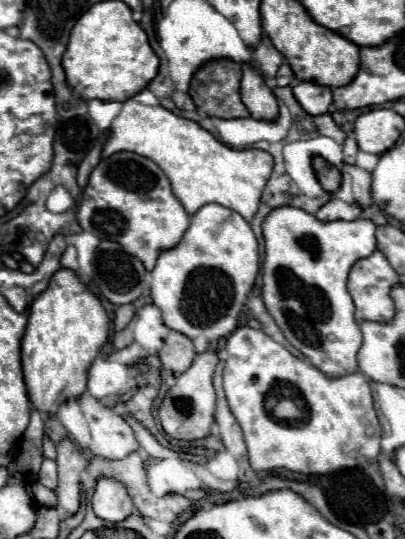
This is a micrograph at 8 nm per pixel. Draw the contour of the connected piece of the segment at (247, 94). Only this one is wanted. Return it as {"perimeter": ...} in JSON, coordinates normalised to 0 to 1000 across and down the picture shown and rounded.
{"perimeter":[[[600,119],[600,148],[595,148],[595,182],[615,200],[620,215],[640,223],[684,219],[684,182],[674,167],[654,156],[644,134],[625,119]]]}

